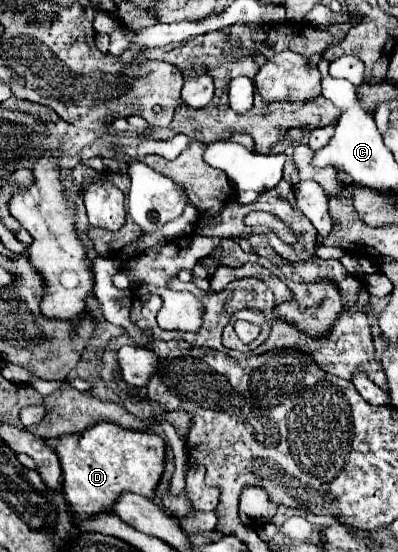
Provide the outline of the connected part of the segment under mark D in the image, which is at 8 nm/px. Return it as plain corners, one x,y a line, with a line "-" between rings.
101,422
101,424
85,430
83,434
59,438
55,452
57,452
61,468
63,468
63,492
67,496
67,502
71,504
75,514
81,516
83,520
93,518
97,514
113,512
113,504
119,500
119,496
123,492
135,492
145,498
153,498
155,488
165,470
165,442
161,436
157,436
153,432
125,430
113,422

